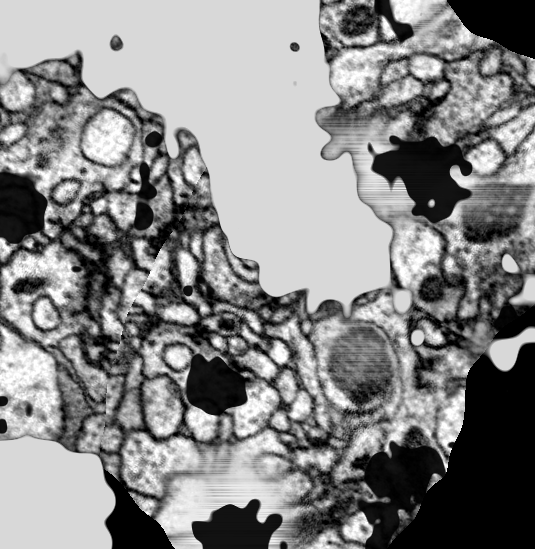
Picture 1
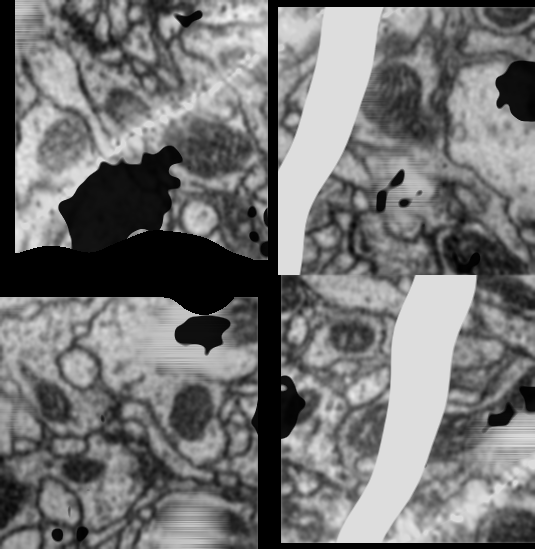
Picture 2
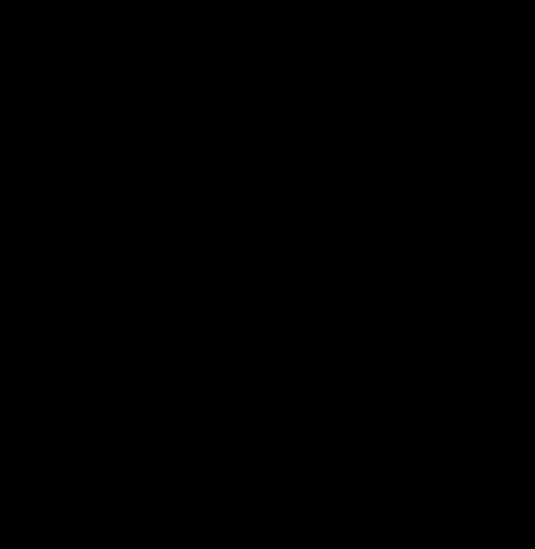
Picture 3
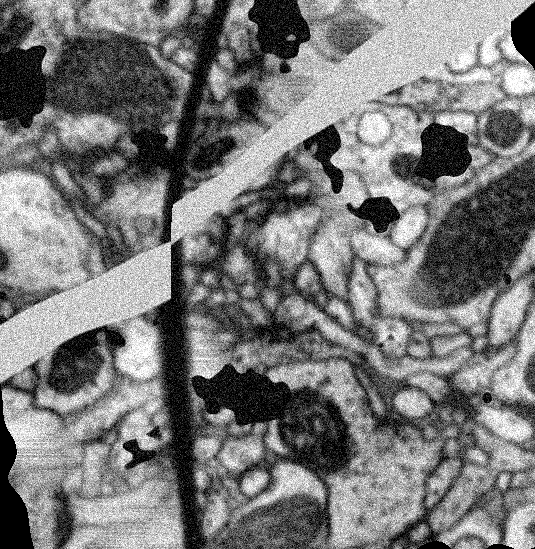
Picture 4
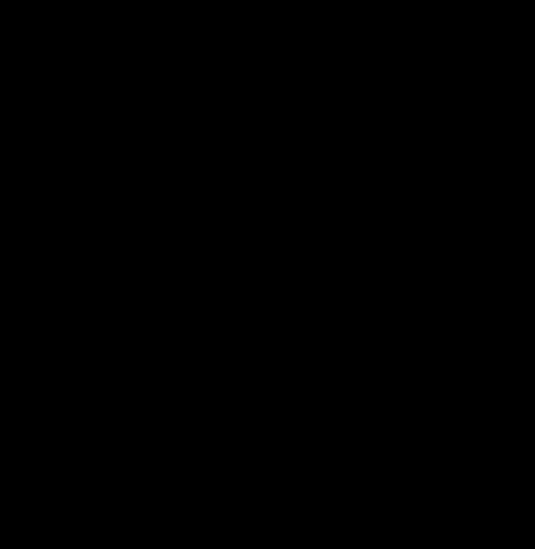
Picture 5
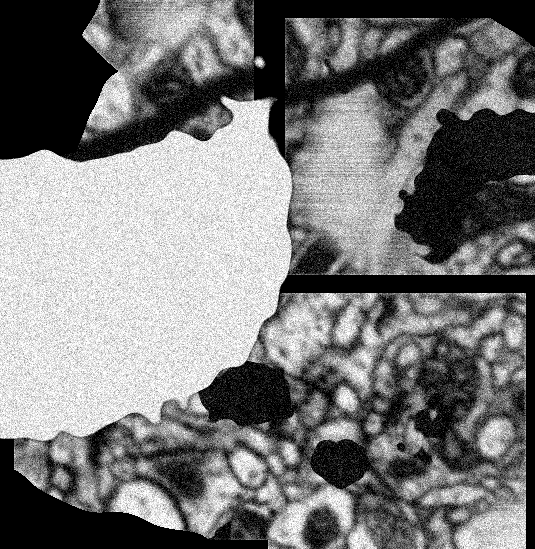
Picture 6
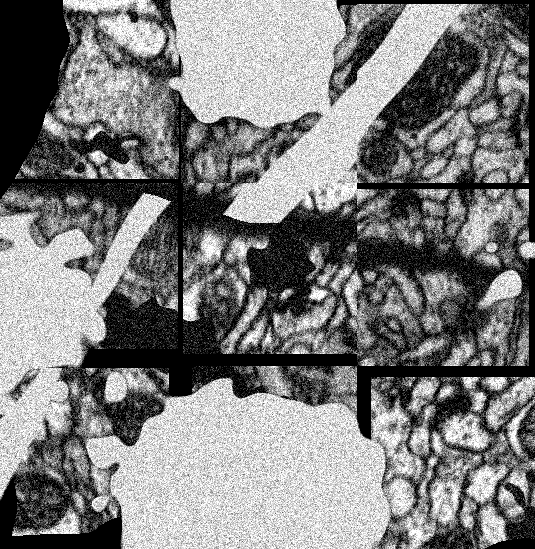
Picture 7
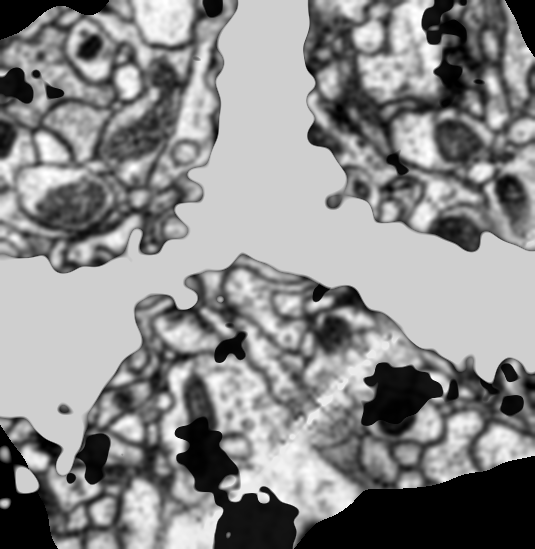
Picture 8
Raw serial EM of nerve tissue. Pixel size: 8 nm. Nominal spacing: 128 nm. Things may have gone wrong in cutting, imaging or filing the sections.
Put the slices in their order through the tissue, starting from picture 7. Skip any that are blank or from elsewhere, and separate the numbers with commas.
7, 1, 8, 6, 2, 4

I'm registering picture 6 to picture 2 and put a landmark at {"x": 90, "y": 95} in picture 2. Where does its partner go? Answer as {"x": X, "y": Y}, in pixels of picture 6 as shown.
{"x": 365, "y": 494}

